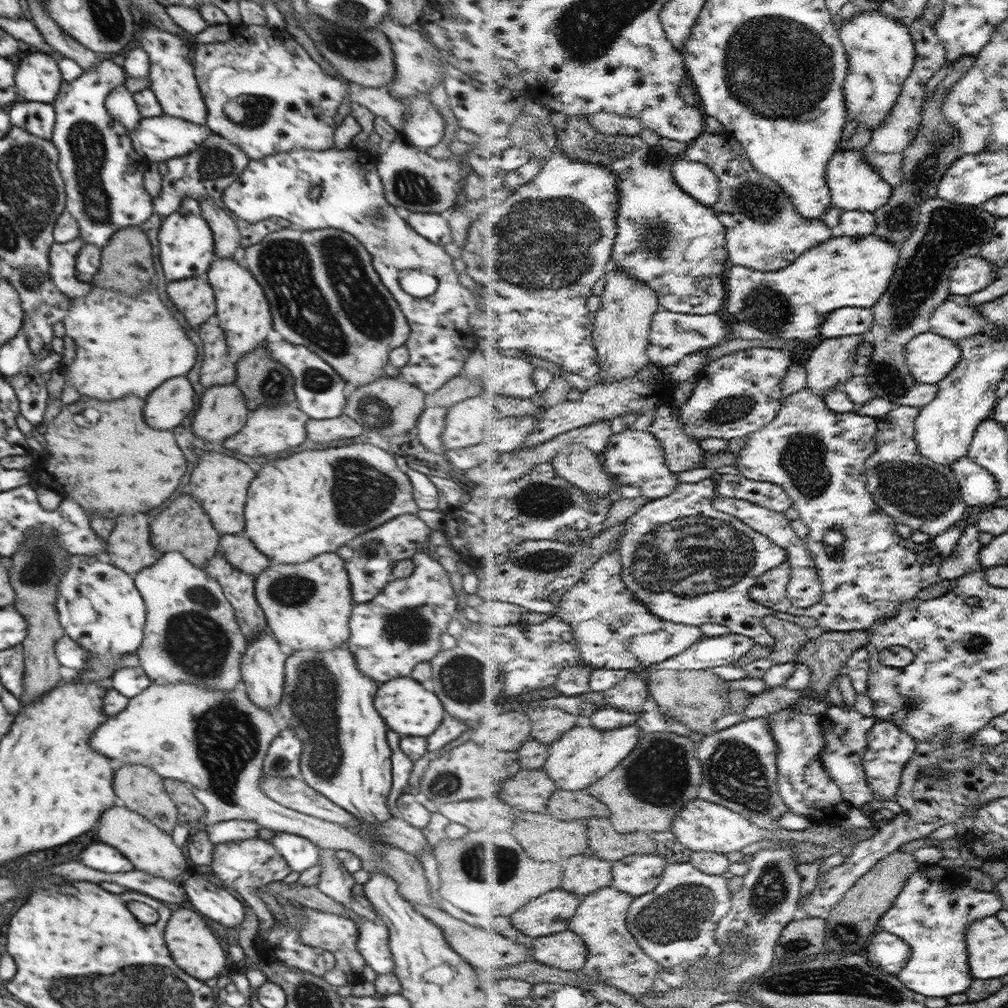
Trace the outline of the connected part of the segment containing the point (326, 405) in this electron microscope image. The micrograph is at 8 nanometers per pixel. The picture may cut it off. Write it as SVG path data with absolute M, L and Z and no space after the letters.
M285 340L266 343L268 355L281 363L286 371L291 374L293 380L293 396L295 396L298 408L308 419L327 420L341 415L341 410L346 406L346 386L323 359L304 346L291 344Z

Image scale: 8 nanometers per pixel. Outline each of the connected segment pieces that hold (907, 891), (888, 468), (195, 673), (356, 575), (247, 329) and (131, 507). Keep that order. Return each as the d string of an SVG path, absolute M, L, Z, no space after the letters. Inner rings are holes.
M924 864L907 881L902 895L879 925L880 930L895 934L912 946L911 958L898 975L903 984L929 998L946 998L965 992L971 984L965 952L967 927L975 920L997 914L1001 908L1001 900L995 892L973 890L945 867Z
M895 406L891 413L878 418L879 430L878 435L875 436L878 448L875 455L867 459L865 473L868 478L868 488L883 512L895 518L898 524L907 525L913 531L922 531L929 536L930 540L933 540L934 536L947 531L951 525L955 525L965 512L965 504L963 504L964 500L958 489L957 480L953 477L950 467L930 461L919 453L916 421L921 412L922 408Z
M177 550L163 553L151 566L138 570L132 579L145 605L143 640L136 650L137 660L151 684L195 683L216 691L233 690L241 682L239 663L246 638L238 629L234 610L217 581Z
M416 514L397 516L367 530L367 534L359 534L348 543L343 544L334 553L343 560L350 584L350 595L355 603L371 600L391 579L391 569L398 560L407 560L420 551L422 543L427 541L430 528L419 520Z
M233 257L215 258L203 274L214 294L215 312L219 328L224 332L227 352L233 360L253 350L265 342L267 332L272 329L272 318L269 303L263 294L260 284L251 273L241 267Z
M80 395L77 402L63 405L53 421L44 425L43 440L49 458L37 462L33 474L45 486L69 496L81 504L83 510L95 510L101 516L113 518L119 514L147 512L159 506L177 488L185 474L185 458L175 446L169 430L151 430L141 416L143 400L125 396L113 402L99 402ZM84 408L99 412L95 426L78 426L73 420ZM75 484L75 486L55 486Z

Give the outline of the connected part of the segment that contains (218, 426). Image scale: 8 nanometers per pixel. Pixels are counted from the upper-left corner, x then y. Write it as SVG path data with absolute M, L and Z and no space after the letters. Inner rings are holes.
M235 386L207 388L193 415L193 434L217 448L229 436L237 434L245 424L248 412L244 396Z

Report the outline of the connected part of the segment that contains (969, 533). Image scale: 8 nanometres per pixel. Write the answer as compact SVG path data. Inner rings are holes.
M975 525L963 527L952 556L947 556L937 570L939 580L956 580L958 576L982 570L978 560L981 548L981 544L977 541L979 531Z

